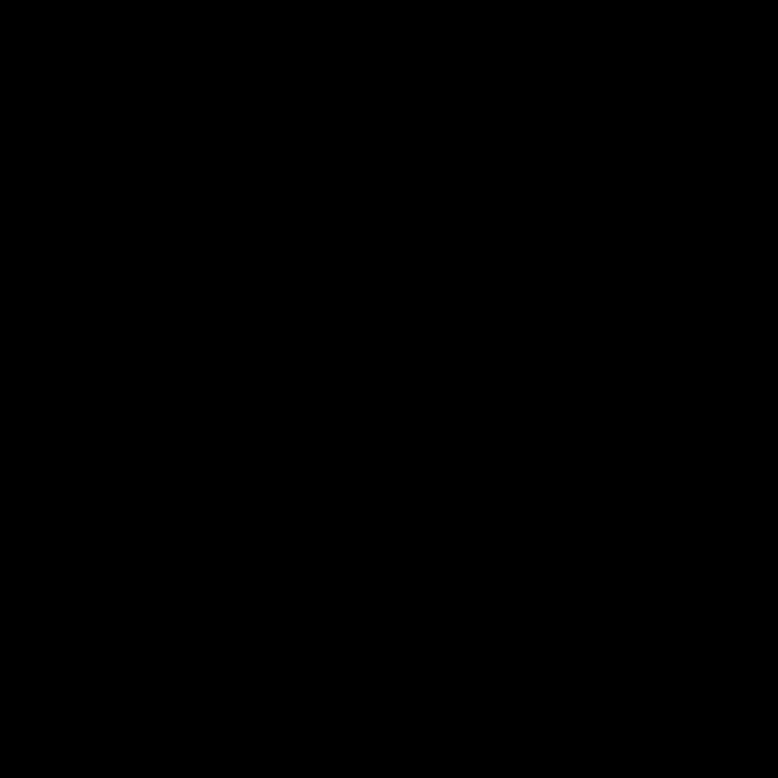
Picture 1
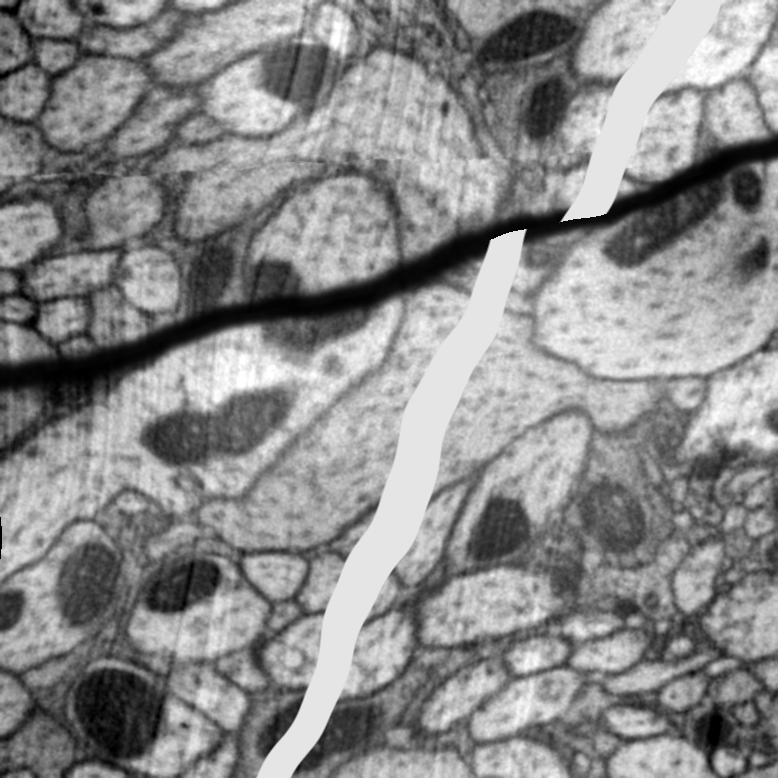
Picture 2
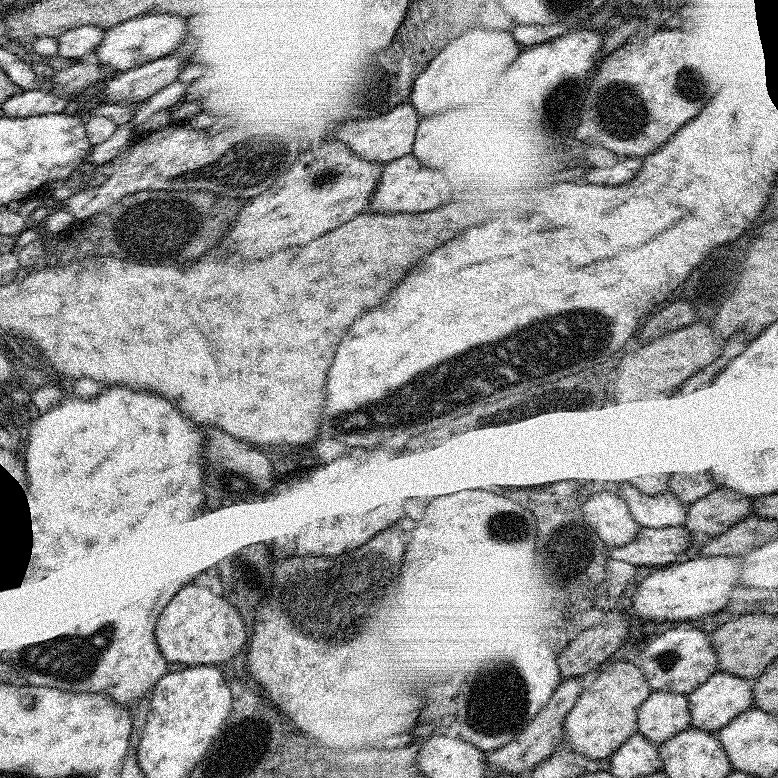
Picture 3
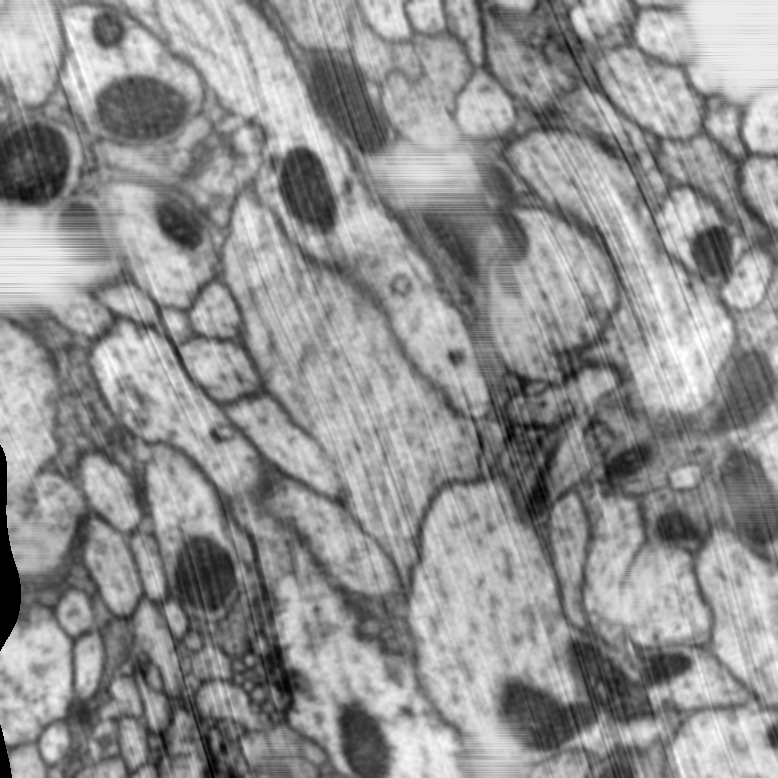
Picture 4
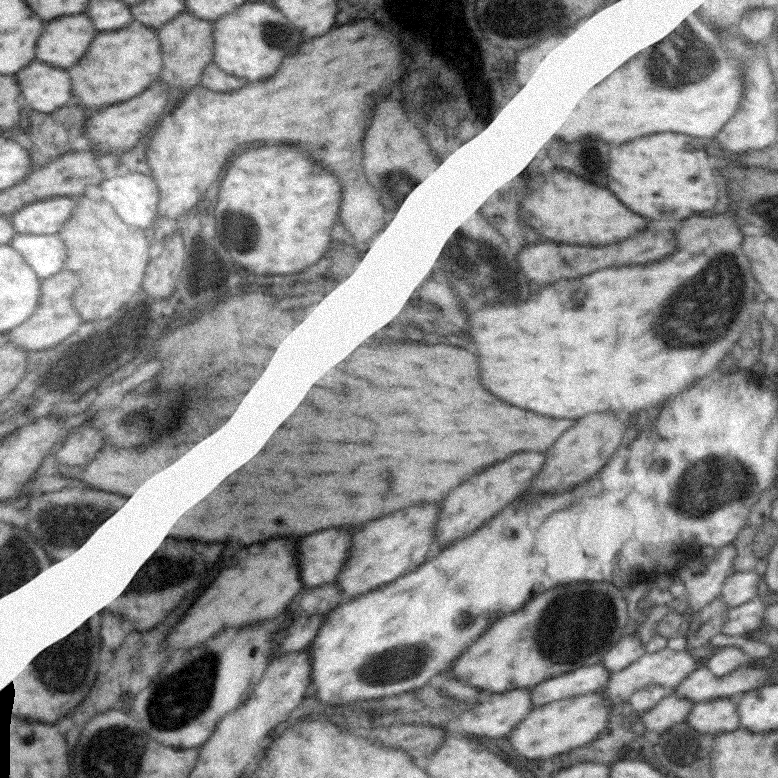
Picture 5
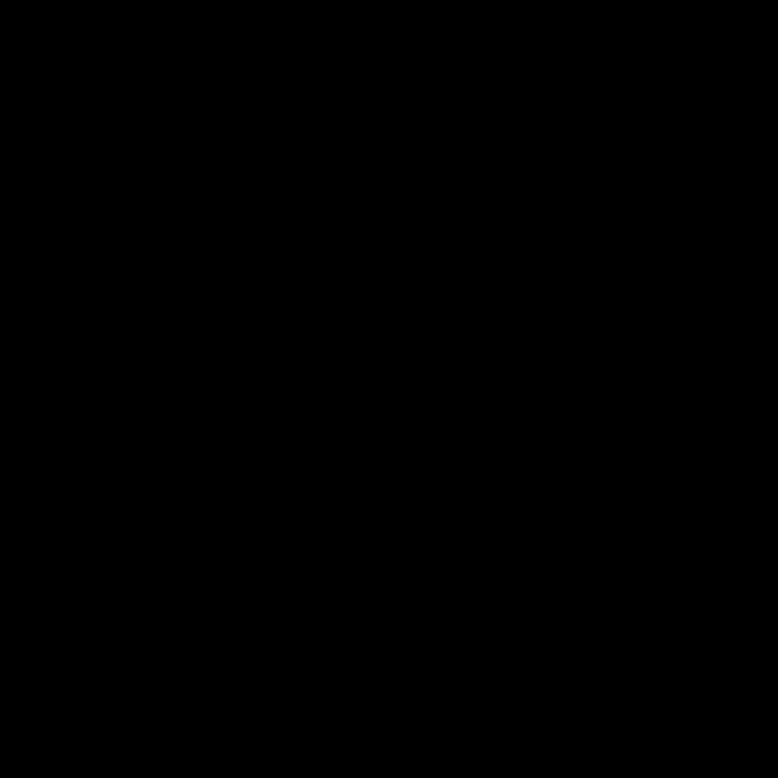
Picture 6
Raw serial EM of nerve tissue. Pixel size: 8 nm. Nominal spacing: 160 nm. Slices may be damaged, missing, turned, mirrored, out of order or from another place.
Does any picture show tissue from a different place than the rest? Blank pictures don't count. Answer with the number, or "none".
none

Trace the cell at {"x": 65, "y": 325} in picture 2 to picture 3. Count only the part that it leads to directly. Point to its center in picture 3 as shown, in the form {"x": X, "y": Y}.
{"x": 661, "y": 510}

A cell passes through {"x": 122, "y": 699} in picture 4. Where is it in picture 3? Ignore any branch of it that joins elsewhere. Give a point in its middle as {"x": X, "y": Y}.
{"x": 139, "y": 82}

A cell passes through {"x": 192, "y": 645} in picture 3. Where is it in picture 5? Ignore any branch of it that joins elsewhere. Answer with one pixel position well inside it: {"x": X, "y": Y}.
{"x": 570, "y": 210}

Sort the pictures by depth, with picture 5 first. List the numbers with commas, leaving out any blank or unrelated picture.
5, 4, 2, 3

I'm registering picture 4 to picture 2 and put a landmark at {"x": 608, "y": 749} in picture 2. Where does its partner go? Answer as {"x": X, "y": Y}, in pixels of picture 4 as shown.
{"x": 57, "y": 613}

